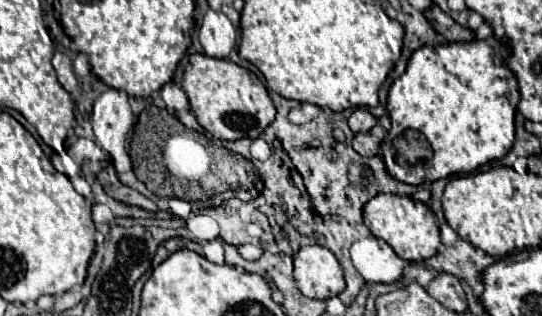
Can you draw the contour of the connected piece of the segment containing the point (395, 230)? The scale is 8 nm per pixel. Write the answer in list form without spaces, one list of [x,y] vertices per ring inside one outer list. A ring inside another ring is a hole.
[[[378,193],[364,205],[364,225],[372,231],[374,237],[384,239],[404,261],[426,261],[428,257],[436,255],[442,247],[434,213],[426,203],[420,203],[412,197]]]

